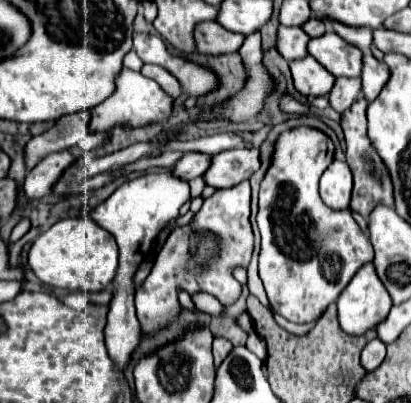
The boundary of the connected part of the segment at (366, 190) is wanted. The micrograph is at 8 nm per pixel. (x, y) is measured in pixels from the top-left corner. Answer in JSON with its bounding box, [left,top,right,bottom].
[341,96,393,216]

